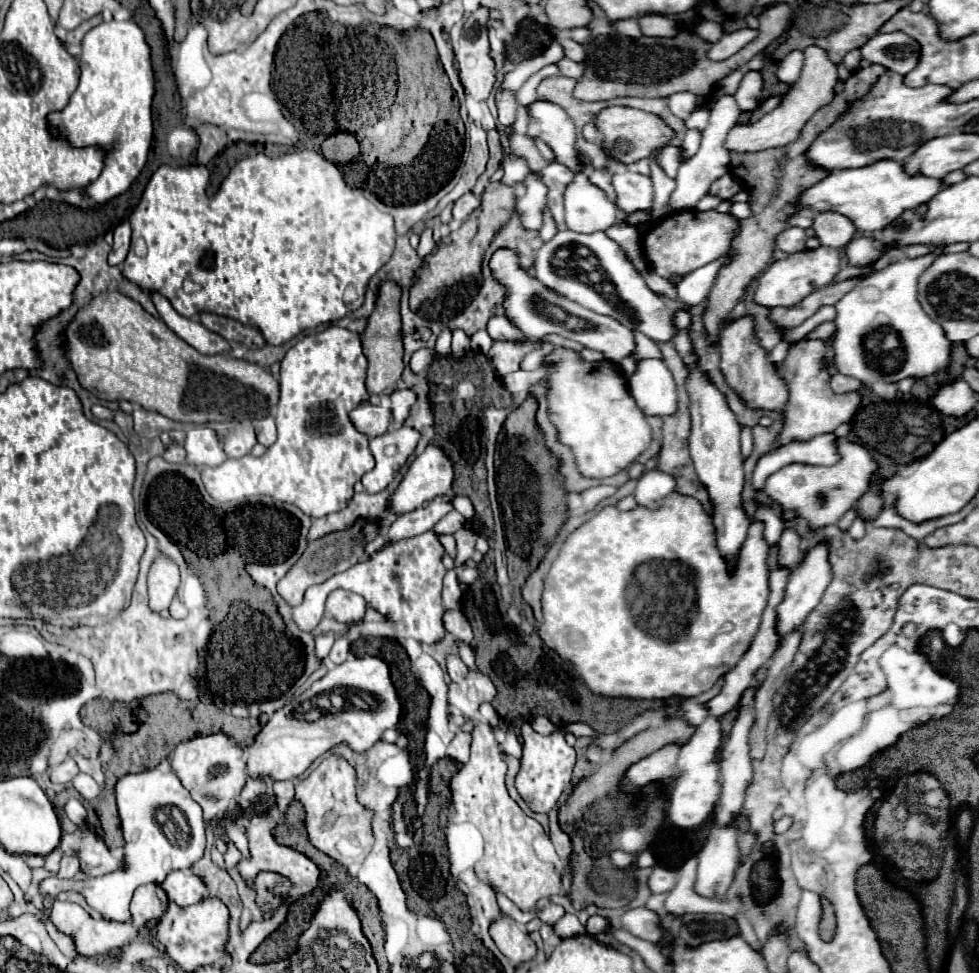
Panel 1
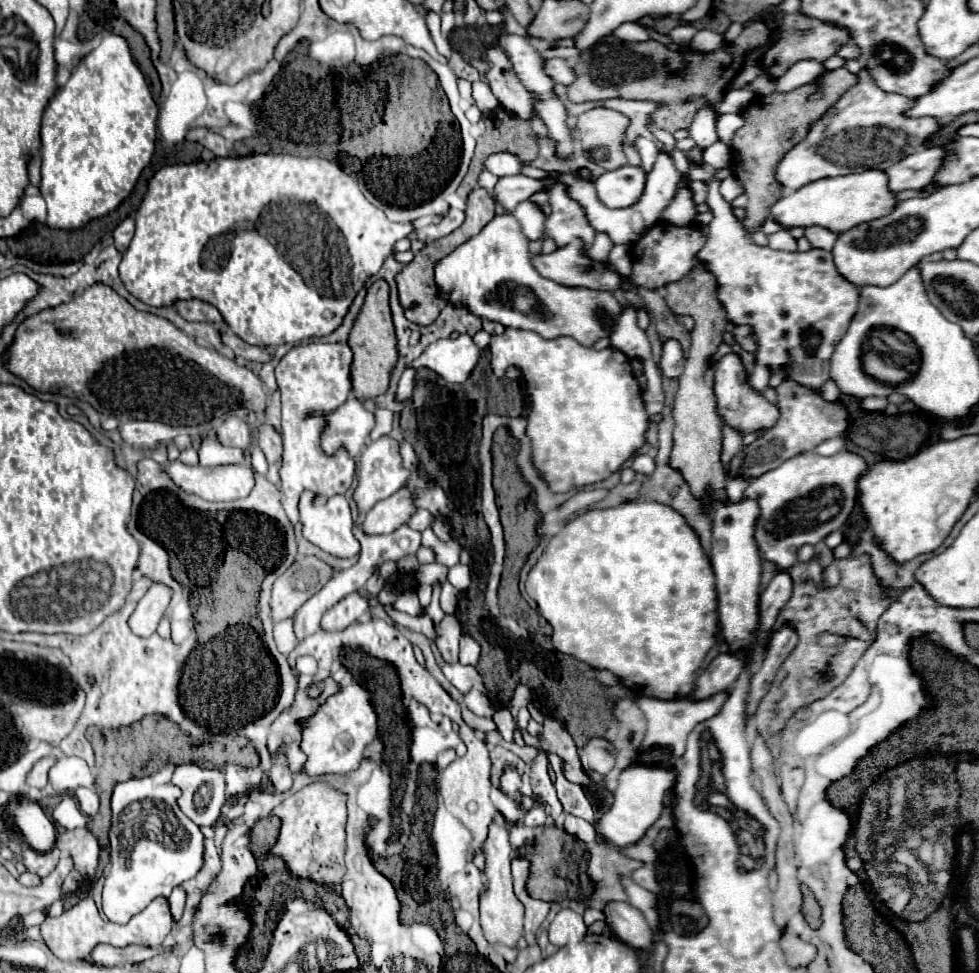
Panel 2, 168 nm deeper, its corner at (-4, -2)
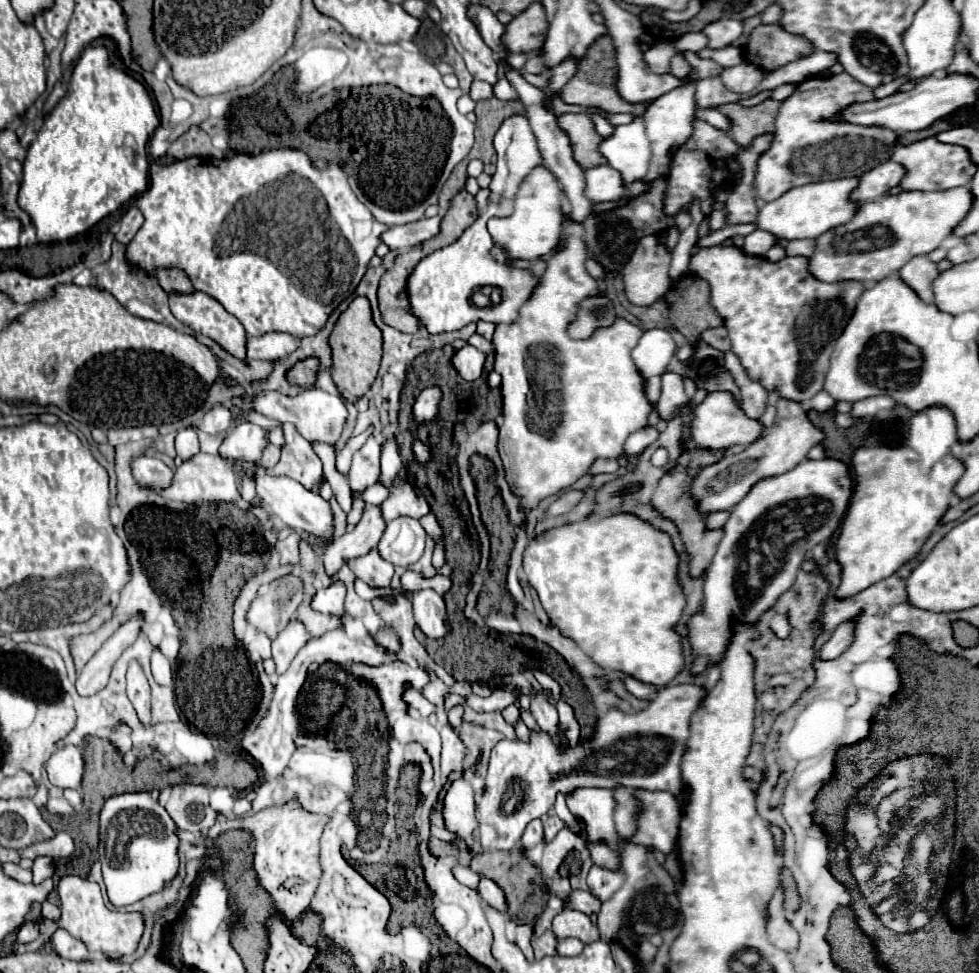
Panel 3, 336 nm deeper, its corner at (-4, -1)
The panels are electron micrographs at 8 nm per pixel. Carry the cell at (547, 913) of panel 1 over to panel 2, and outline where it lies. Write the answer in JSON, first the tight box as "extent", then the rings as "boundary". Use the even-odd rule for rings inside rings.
{"extent":[549,908,587,946],"boundary":[[[563,908],[549,926],[549,942],[555,946],[565,946],[581,940],[587,934],[587,926],[583,924],[583,916]]]}

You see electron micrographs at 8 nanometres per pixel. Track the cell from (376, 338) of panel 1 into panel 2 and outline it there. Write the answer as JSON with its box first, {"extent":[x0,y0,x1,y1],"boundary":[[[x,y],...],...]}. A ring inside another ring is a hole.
{"extent":[349,280,399,400],"boundary":[[[375,280],[373,286],[367,290],[365,304],[361,314],[357,316],[351,334],[349,346],[353,348],[353,394],[359,400],[371,400],[387,392],[391,372],[397,366],[399,350],[397,350],[397,336],[393,326],[393,316],[389,308],[389,284],[387,280]]]}

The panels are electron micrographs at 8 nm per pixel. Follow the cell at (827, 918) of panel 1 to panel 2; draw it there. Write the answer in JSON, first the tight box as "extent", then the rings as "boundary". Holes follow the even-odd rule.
{"extent":[801,886,821,930],"boundary":[[[801,886],[801,890],[803,890],[803,916],[809,922],[809,926],[817,930],[821,928],[821,906],[807,886]]]}

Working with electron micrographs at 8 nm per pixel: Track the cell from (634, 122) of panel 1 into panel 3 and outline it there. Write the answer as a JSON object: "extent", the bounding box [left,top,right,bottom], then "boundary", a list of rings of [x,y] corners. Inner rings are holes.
{"extent":[557,113,605,169],"boundary":[[[563,113],[557,117],[557,125],[567,133],[573,149],[573,159],[583,169],[605,163],[605,159],[597,155],[597,143],[601,141],[601,137],[597,135],[591,119],[585,113]]]}

